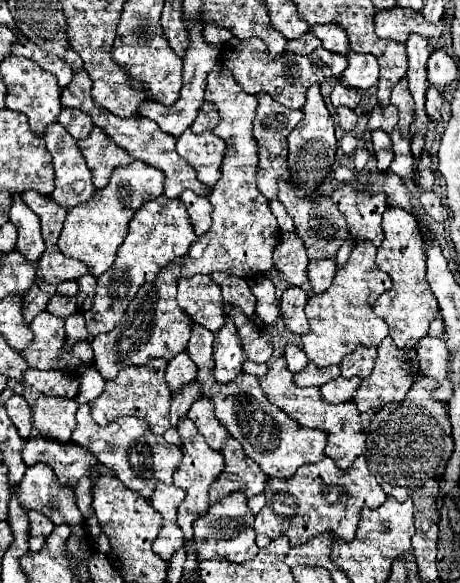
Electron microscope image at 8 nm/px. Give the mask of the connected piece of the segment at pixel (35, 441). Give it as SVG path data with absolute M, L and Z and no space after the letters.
M45 435L27 439L23 447L23 461L29 467L39 461L51 465L59 483L69 483L71 487L75 487L83 475L87 475L91 481L101 477L101 471L97 469L97 457L87 447L83 449L75 443L61 445L57 441L49 441Z

